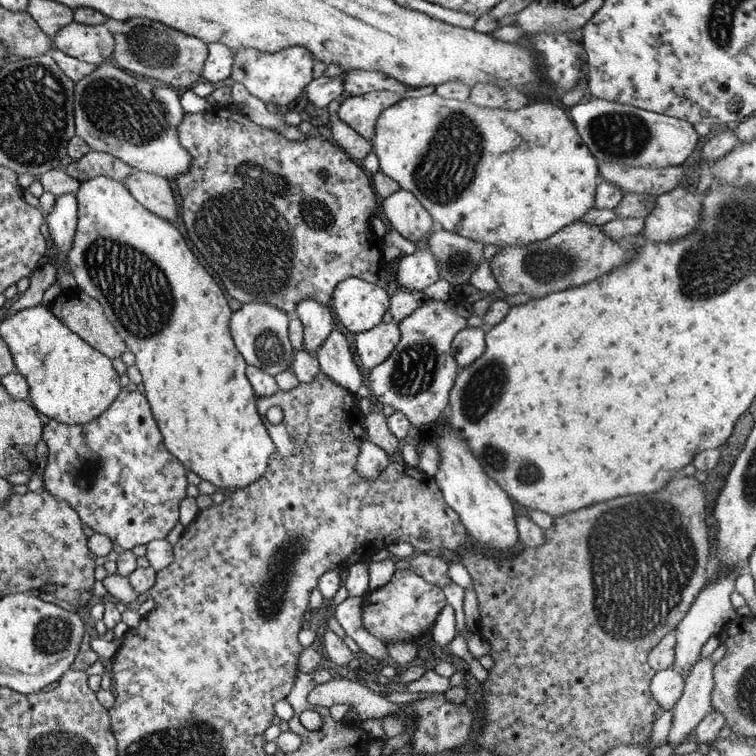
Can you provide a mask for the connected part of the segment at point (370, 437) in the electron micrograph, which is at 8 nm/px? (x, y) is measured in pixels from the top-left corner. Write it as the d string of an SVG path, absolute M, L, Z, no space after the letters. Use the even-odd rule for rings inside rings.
M382 412L366 413L364 418L365 440L374 443L381 448L392 459L399 458L399 450L402 446L401 442L395 439L395 436L389 432L386 418Z

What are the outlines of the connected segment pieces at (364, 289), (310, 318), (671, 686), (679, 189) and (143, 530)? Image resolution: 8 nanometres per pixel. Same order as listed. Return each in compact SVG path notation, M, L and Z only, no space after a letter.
M350 277L335 286L330 307L341 326L358 335L381 323L388 310L387 292L381 286Z
M302 299L296 305L293 315L302 325L303 350L317 351L333 327L333 318L328 308L318 304L314 299Z
M669 667L654 673L649 683L649 694L661 710L671 710L681 696L684 678Z
M681 184L655 200L653 211L644 219L640 239L651 243L675 243L700 224L699 198Z
M121 389L119 395L111 402L111 405L94 420L83 425L65 425L51 419L45 426L42 426L41 437L48 449L47 464L43 468L42 488L56 500L63 501L72 510L75 510L80 522L87 525L94 533L107 536L112 544L116 544L127 551L136 545L147 545L150 541L165 539L169 531L177 524L179 503L186 496L185 490L188 486L185 478L187 470L163 447L162 437L153 421L144 394L139 394L137 391L127 392L125 389Z

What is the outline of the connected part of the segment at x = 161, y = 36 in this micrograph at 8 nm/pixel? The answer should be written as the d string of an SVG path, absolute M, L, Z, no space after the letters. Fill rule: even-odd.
M131 18L121 22L119 28L113 30L112 40L113 60L119 69L127 73L169 84L172 89L190 89L201 81L200 73L208 51L206 45L193 36L163 26L159 22L155 24L155 21Z

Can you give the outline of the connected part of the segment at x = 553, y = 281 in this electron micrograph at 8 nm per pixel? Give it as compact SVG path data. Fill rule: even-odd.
M576 221L547 239L523 247L501 247L500 252L491 260L490 270L498 288L505 295L525 294L531 299L541 299L579 284L587 284L601 274L619 268L633 254L633 249L619 248L619 244L608 238L601 227Z

